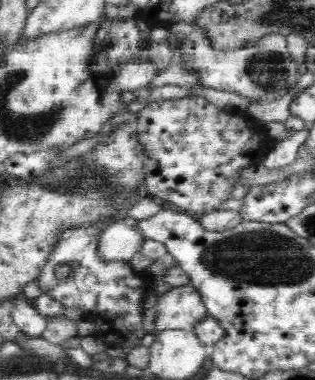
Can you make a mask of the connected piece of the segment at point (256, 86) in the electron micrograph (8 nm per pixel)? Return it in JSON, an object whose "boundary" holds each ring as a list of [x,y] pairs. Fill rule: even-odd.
{"boundary":[[[178,21],[168,24],[166,29],[172,35],[169,40],[165,39],[172,52],[171,65],[181,65],[188,73],[196,75],[199,83],[205,87],[235,91],[251,101],[259,98],[262,102],[269,102],[286,95],[299,79],[298,60],[288,51],[284,35],[268,35],[250,47],[222,52],[210,46],[204,32],[194,24]]]}

